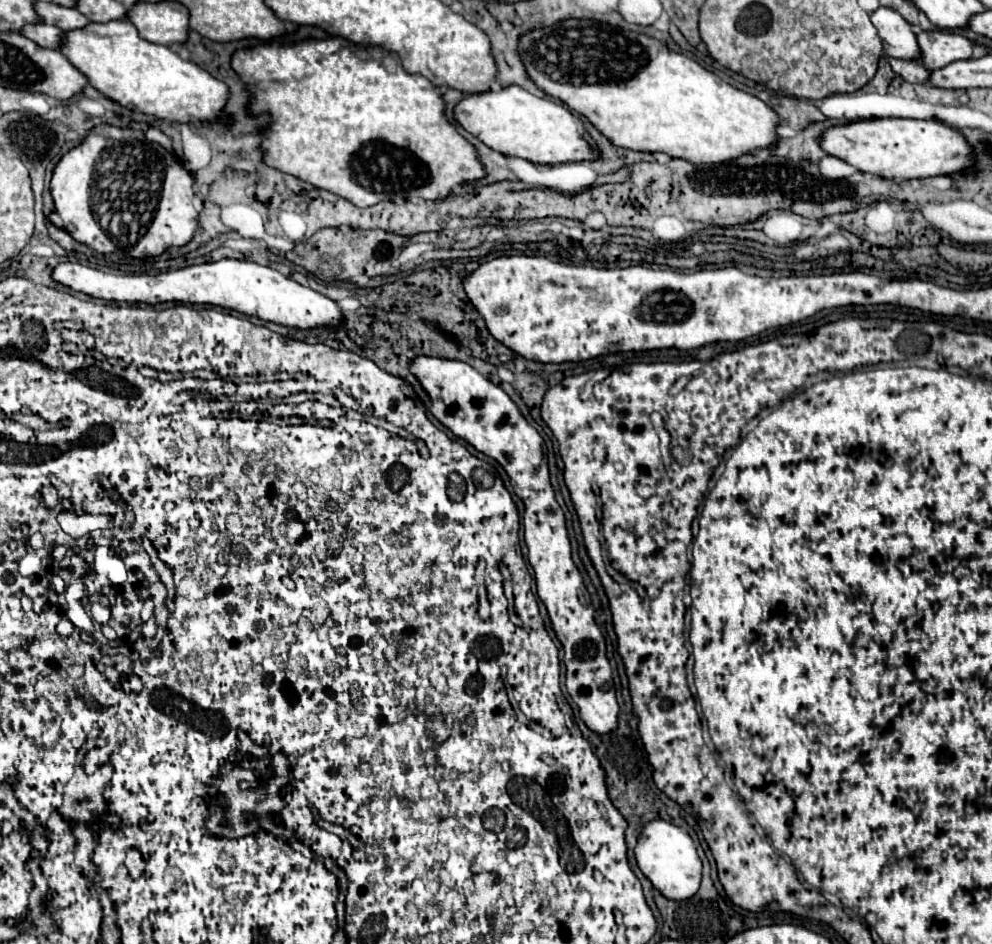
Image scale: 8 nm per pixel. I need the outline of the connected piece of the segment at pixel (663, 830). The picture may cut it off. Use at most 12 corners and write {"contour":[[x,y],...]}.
{"contour":[[647,823],[635,859],[653,887],[683,901],[699,891],[703,865],[691,835]]}

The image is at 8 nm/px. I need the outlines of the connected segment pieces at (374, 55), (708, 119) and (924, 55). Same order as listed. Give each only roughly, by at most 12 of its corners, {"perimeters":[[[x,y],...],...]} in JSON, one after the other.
{"perimeters":[[[341,37],[241,49],[265,163],[357,207],[487,175],[443,95]],[[635,31],[519,41],[537,87],[625,149],[715,165],[779,113]],[[949,31],[917,35],[927,69],[969,59],[973,43]]]}

